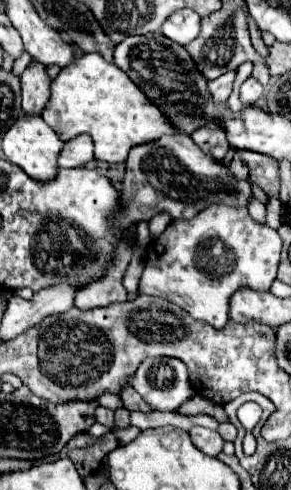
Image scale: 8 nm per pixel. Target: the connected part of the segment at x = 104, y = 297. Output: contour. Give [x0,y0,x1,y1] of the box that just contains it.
[73,243,133,311]

